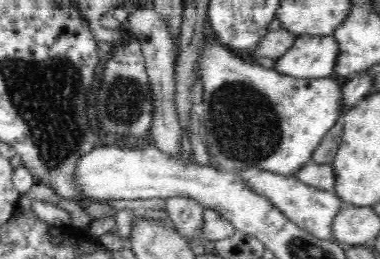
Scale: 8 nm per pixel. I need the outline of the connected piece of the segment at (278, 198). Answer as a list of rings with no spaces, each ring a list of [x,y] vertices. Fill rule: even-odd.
[[[241,171],[240,176],[247,181],[257,193],[263,193],[271,199],[285,216],[301,229],[324,240],[334,238],[334,222],[343,201],[336,192],[321,190],[301,182],[295,175],[275,175],[267,171]]]

